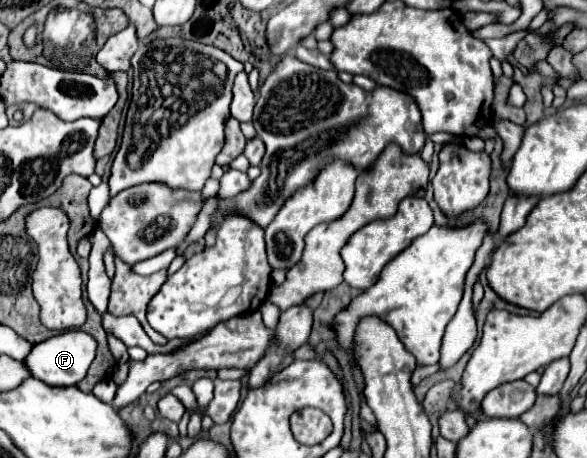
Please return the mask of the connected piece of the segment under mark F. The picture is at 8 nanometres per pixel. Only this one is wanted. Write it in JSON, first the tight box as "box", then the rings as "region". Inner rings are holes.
{"box":[28,331,96,387],"region":[[[66,331],[60,333],[56,337],[46,339],[44,343],[34,345],[34,349],[28,355],[28,367],[32,371],[32,377],[48,383],[48,385],[56,385],[56,387],[70,387],[70,385],[78,385],[86,373],[88,367],[94,359],[96,353],[96,341],[84,333],[84,331]]]}

